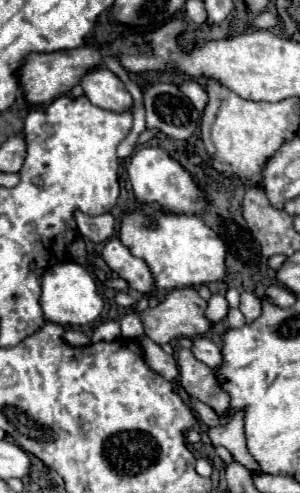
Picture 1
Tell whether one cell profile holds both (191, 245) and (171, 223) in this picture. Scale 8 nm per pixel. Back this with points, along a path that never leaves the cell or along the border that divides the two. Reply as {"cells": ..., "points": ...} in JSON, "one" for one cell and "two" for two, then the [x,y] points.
{"cells":"one","points":[[186,234]]}

